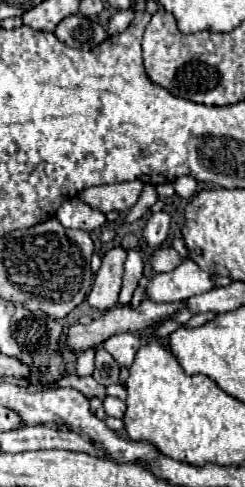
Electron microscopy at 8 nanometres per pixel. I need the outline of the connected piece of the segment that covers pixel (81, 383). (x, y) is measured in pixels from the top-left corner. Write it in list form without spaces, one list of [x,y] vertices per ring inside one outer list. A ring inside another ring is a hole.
[[[69,374],[69,376],[65,376],[63,380],[59,380],[55,386],[73,386],[73,388],[79,390],[81,394],[85,394],[87,398],[95,396],[95,398],[103,400],[103,398],[107,396],[107,394],[105,394],[105,388],[99,386],[91,376],[87,376],[87,378],[79,378],[79,376],[75,376],[75,374]]]

